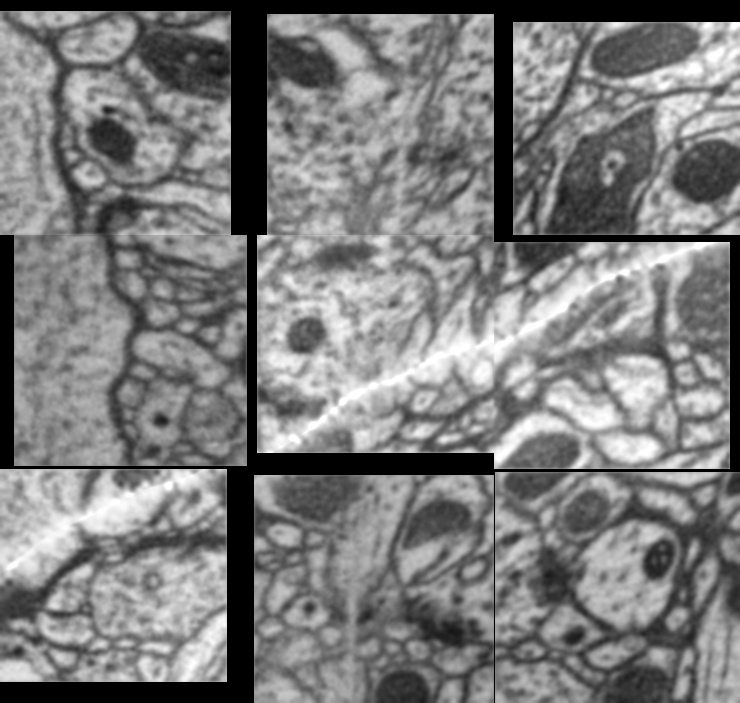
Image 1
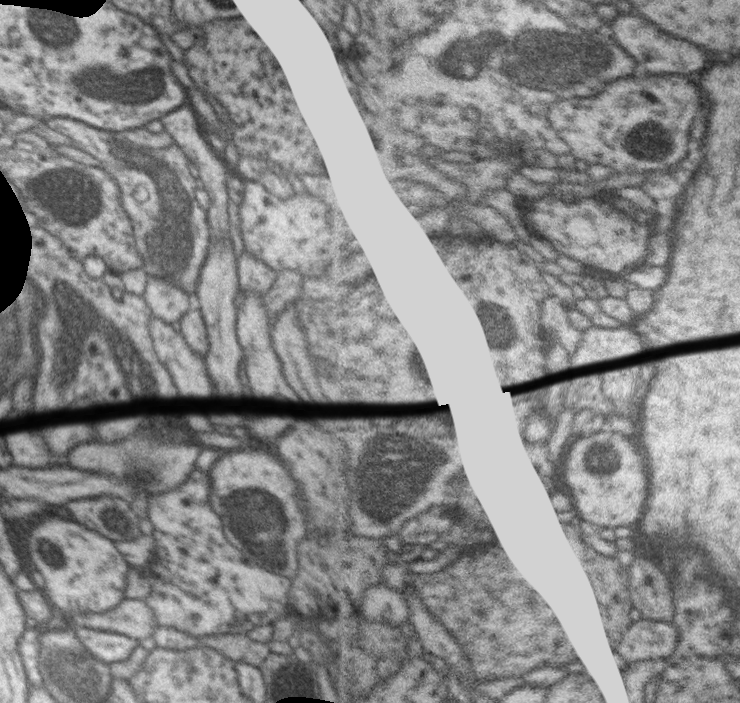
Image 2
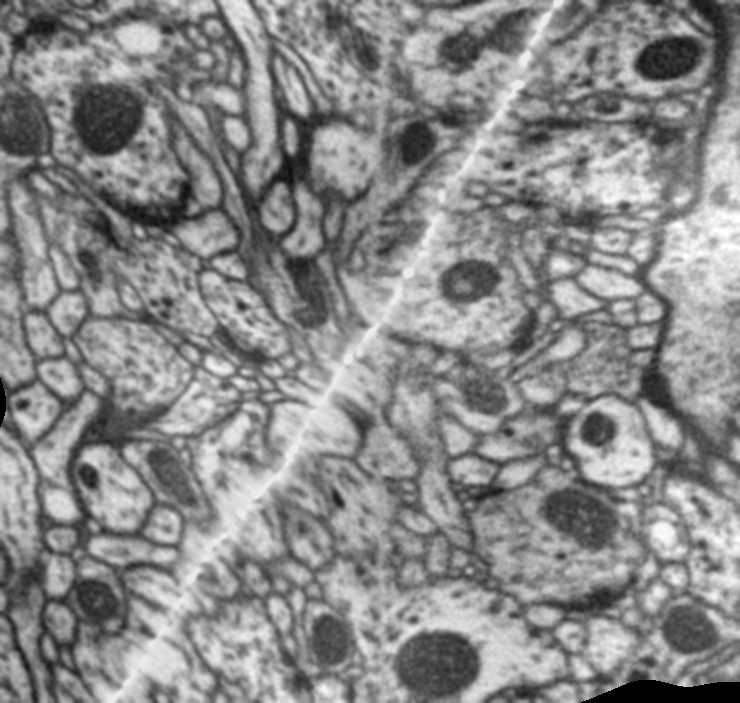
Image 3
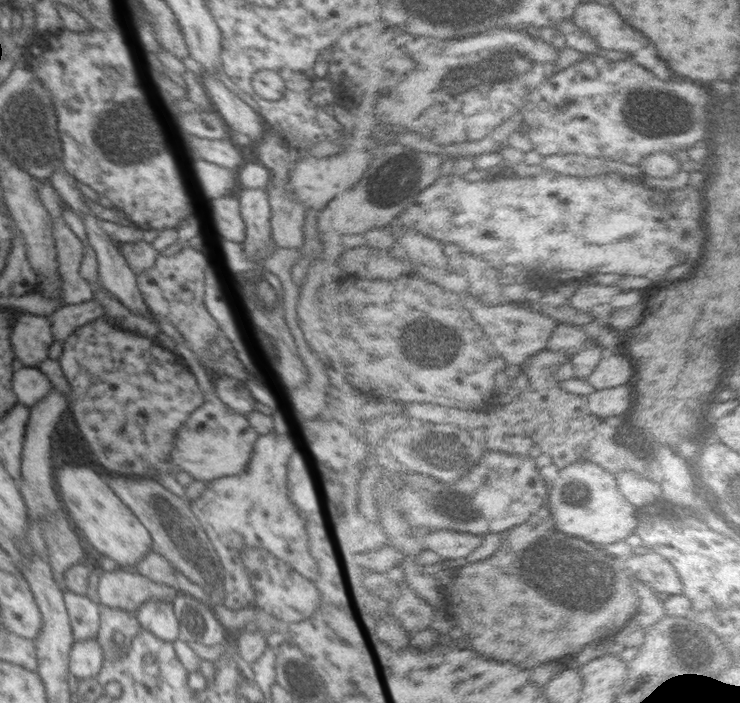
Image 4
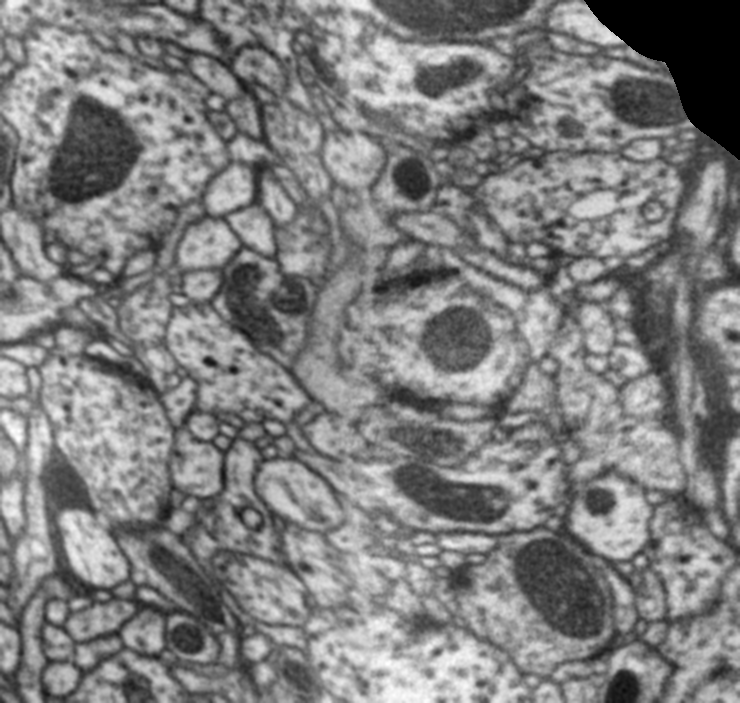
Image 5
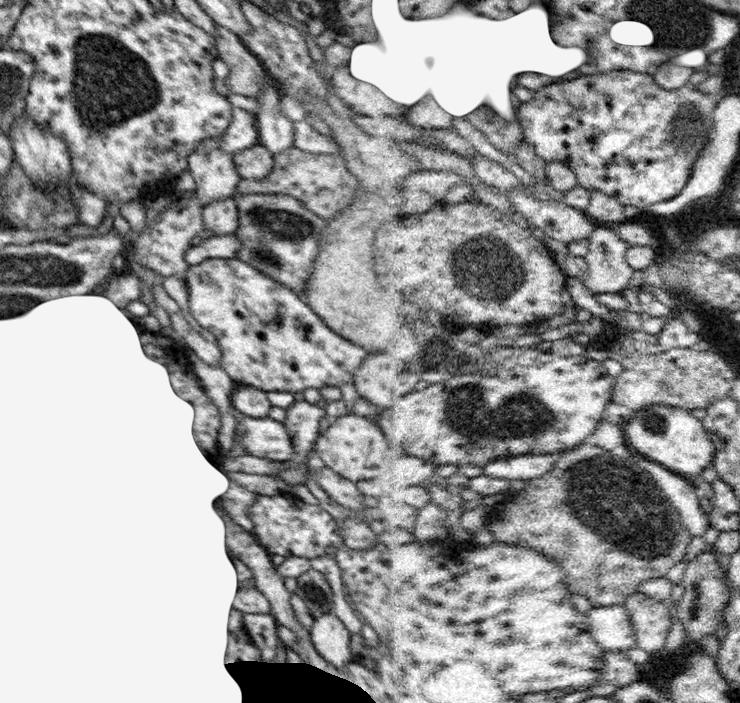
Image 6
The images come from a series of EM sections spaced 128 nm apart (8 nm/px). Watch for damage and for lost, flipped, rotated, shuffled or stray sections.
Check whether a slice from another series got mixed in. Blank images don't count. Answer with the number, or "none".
none

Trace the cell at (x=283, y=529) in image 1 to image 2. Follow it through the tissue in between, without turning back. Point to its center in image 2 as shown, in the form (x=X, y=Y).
(x=425, y=531)

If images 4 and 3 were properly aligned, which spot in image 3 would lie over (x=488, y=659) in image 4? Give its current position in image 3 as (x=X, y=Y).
(x=498, y=586)

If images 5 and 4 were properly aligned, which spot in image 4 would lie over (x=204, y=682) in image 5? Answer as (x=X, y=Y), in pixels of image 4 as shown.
(x=207, y=666)

